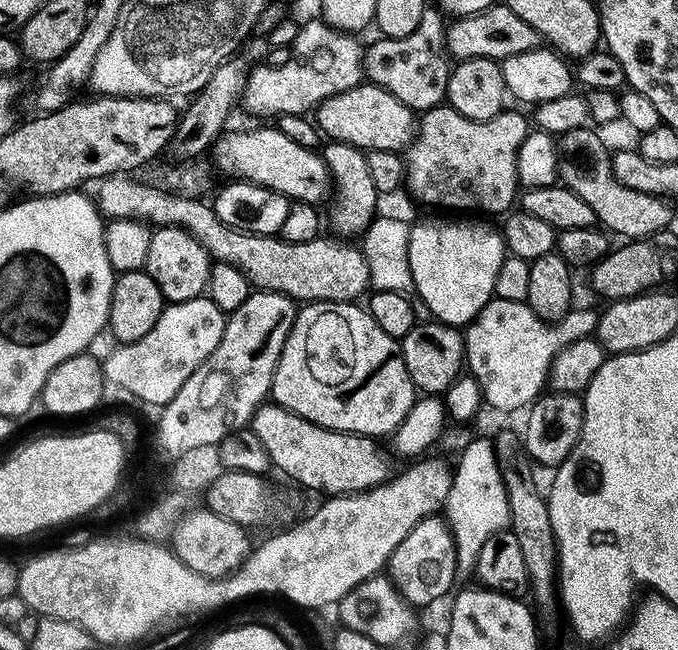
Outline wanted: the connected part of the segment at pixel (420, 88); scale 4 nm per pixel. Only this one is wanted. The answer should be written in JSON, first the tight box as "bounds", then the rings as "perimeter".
{"bounds":[362,7,450,114],"perimeter":[[[425,7],[422,22],[418,22],[414,34],[406,34],[406,38],[376,38],[376,41],[369,48],[367,45],[362,52],[363,75],[379,88],[385,88],[390,94],[394,94],[394,98],[398,98],[402,106],[412,109],[416,114],[441,107],[448,94],[450,60],[444,46],[446,20],[433,8]]]}

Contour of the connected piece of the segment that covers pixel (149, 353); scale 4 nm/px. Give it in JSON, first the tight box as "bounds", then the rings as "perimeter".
{"bounds":[102,301,226,406],"perimeter":[[[186,301],[169,303],[162,310],[158,322],[154,322],[154,330],[150,330],[150,334],[129,344],[120,344],[108,357],[103,357],[102,373],[105,381],[109,385],[117,384],[122,391],[129,392],[130,395],[137,396],[138,399],[145,400],[148,404],[156,404],[155,406],[163,406],[168,403],[170,398],[174,398],[174,394],[178,394],[182,382],[186,382],[188,375],[207,358],[208,354],[214,350],[216,343],[222,338],[226,319],[225,313],[216,310],[213,311],[213,316],[196,316],[193,318],[192,324],[188,324],[188,309],[190,309],[190,304]]]}

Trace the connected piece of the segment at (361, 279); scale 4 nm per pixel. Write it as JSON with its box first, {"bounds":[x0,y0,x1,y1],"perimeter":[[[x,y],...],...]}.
{"bounds":[94,174,369,304],"perimeter":[[[117,174],[105,176],[103,180],[95,185],[94,203],[100,209],[101,217],[108,220],[142,220],[156,228],[178,227],[189,232],[205,248],[213,261],[234,266],[244,275],[253,289],[262,292],[277,292],[286,294],[291,300],[297,302],[315,302],[325,300],[326,302],[338,302],[347,304],[359,301],[369,291],[368,267],[363,251],[356,248],[355,243],[341,242],[339,239],[324,240],[317,238],[310,242],[290,242],[275,236],[259,236],[253,232],[243,232],[237,228],[226,226],[222,218],[212,209],[211,203],[195,200],[192,194],[179,194],[165,187],[154,188],[150,184],[143,184],[140,180],[132,180],[131,175]]]}

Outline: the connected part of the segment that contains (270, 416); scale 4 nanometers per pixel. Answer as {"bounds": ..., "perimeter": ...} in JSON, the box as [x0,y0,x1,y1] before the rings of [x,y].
{"bounds":[250,402,390,496],"perimeter":[[[265,402],[256,409],[253,413],[252,419],[250,421],[250,431],[258,438],[258,442],[262,444],[265,450],[268,452],[268,456],[271,460],[271,467],[280,472],[285,472],[290,479],[296,484],[301,484],[304,488],[309,488],[312,492],[324,492],[328,496],[343,496],[349,492],[365,492],[367,488],[373,488],[379,484],[384,483],[385,480],[389,479],[390,471],[388,472],[388,460],[384,457],[384,452],[379,448],[377,441],[371,436],[355,436],[352,432],[335,432],[329,428],[323,428],[318,426],[314,422],[310,422],[306,418],[302,418],[298,414],[294,414],[290,410],[286,410],[278,403],[275,402]]]}

